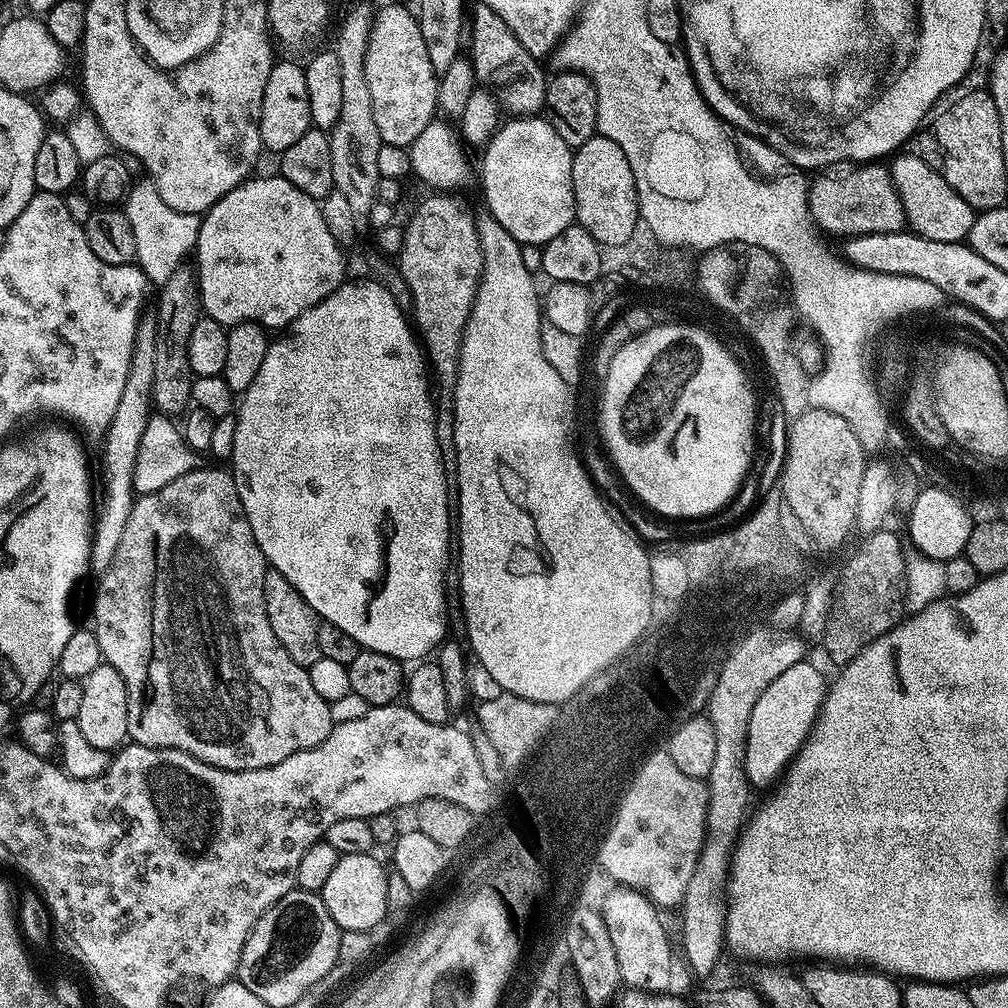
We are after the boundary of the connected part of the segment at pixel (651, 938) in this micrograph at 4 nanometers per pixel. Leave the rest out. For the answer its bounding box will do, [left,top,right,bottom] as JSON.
[602,886,672,993]

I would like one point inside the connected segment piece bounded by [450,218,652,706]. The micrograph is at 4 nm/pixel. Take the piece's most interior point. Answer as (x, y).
(554, 589)

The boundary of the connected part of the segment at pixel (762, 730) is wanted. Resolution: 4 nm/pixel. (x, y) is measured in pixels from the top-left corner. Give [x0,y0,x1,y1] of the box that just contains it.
[745,663,826,788]

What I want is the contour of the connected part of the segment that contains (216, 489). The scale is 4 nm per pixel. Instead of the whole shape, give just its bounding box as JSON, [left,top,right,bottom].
[92,466,334,772]

